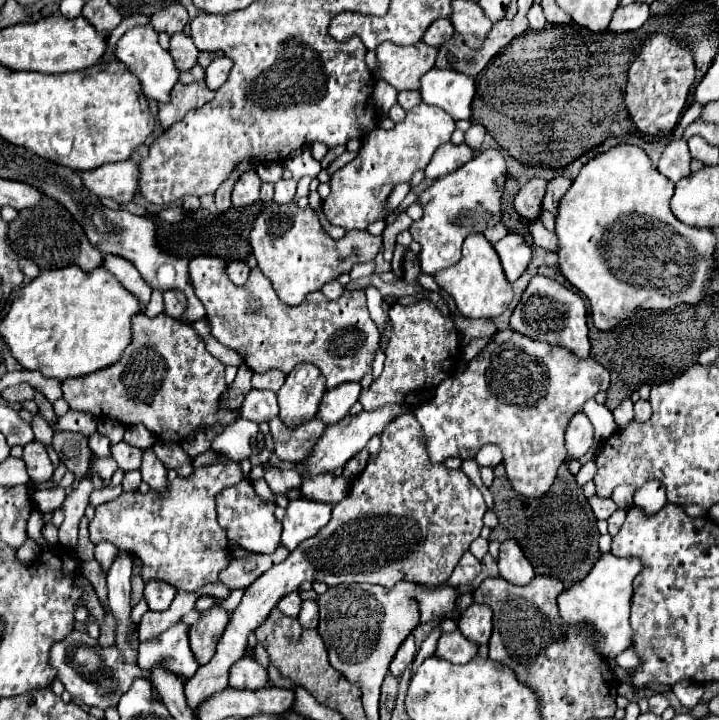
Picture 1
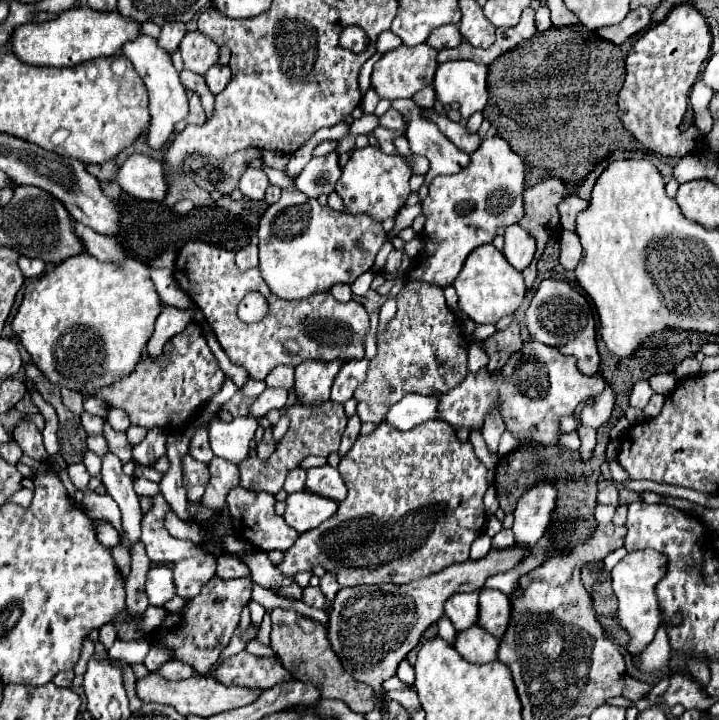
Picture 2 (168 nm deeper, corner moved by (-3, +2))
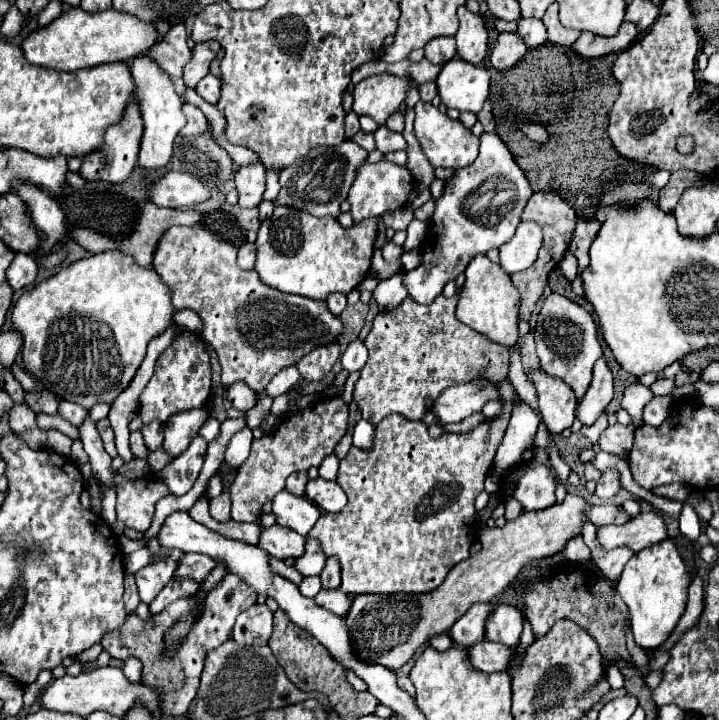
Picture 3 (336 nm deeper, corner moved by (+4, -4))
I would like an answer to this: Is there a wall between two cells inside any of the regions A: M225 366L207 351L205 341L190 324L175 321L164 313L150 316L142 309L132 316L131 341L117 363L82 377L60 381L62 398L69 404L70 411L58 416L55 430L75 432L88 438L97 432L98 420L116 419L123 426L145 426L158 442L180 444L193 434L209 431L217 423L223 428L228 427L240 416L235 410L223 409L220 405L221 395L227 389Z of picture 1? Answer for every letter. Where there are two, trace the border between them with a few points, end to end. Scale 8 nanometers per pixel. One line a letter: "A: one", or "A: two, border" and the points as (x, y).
A: two, border (70, 410), (89, 412), (97, 420)

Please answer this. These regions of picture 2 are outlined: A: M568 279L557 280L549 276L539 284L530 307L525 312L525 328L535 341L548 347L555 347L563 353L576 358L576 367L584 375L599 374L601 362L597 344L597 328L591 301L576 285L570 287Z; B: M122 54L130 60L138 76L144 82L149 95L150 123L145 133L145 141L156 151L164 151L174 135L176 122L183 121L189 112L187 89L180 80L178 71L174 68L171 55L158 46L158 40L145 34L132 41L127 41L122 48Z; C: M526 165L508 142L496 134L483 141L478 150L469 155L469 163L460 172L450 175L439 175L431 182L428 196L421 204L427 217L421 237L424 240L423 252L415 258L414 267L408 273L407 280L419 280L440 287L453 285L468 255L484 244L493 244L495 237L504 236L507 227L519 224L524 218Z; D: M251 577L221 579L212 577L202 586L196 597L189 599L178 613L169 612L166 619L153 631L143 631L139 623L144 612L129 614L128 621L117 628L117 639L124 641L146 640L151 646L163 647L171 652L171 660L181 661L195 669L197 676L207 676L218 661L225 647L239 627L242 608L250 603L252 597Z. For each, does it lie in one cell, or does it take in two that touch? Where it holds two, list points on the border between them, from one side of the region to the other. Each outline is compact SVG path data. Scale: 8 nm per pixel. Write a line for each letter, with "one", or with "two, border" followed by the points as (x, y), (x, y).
A: one
B: one
C: one
D: one

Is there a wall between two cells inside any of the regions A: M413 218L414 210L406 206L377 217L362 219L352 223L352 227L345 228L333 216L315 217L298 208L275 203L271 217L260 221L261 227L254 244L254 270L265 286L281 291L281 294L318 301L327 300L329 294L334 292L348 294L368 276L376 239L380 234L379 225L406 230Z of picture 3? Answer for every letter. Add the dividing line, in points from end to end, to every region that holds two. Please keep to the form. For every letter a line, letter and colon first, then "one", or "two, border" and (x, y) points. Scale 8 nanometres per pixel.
A: one

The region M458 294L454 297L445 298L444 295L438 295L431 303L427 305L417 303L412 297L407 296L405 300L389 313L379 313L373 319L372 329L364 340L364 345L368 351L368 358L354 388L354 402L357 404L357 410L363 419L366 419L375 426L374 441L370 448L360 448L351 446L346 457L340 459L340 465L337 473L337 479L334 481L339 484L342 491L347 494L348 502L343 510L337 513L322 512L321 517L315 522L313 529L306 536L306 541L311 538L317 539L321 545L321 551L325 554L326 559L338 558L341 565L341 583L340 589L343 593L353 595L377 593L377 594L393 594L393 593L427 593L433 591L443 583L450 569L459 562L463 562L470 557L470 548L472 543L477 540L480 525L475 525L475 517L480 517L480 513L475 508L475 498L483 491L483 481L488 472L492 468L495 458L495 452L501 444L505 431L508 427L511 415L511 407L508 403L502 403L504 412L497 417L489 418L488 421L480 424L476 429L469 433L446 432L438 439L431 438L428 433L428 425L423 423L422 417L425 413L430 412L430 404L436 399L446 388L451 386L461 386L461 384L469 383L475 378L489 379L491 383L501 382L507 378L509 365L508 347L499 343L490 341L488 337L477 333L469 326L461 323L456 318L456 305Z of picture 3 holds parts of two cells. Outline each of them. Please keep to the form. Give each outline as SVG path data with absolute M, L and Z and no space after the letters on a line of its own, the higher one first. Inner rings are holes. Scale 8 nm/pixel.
M458 294L445 298L438 295L427 305L417 303L412 297L405 300L389 313L379 313L373 319L372 329L364 340L368 358L354 388L354 402L363 419L376 426L385 416L397 413L406 419L422 420L430 412L430 404L446 388L461 386L475 378L489 379L491 383L507 378L509 365L508 347L490 341L488 337L477 333L456 318Z
M502 403L504 412L497 417L489 418L488 421L480 424L476 429L469 433L446 432L438 439L431 438L428 433L428 425L423 420L406 419L404 415L392 413L377 423L374 431L374 441L370 448L360 448L351 446L346 457L340 459L340 465L337 473L337 479L334 481L339 484L342 491L347 494L348 502L343 510L337 513L322 512L321 517L315 522L313 529L306 536L306 541L311 538L317 539L321 545L321 551L326 559L338 558L341 565L341 583L340 589L343 593L353 595L377 593L427 593L433 591L443 583L450 569L459 562L463 562L470 557L470 548L472 543L477 540L480 525L475 525L475 517L480 517L480 513L475 508L475 498L483 491L483 481L492 468L495 458L495 452L501 444L505 431L508 427L511 415L511 407L508 403Z

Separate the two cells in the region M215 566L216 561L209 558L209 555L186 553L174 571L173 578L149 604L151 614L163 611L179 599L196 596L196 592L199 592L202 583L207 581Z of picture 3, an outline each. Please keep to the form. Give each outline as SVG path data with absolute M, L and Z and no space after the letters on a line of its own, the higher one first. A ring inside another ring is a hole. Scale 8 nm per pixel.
M186 553L174 571L174 576L188 576L202 584L207 581L215 566L216 561L209 558L209 555Z
M173 576L161 593L149 604L151 614L163 611L165 607L179 599L196 596L196 592L199 592L201 586L202 584L198 583L196 579L188 576Z

